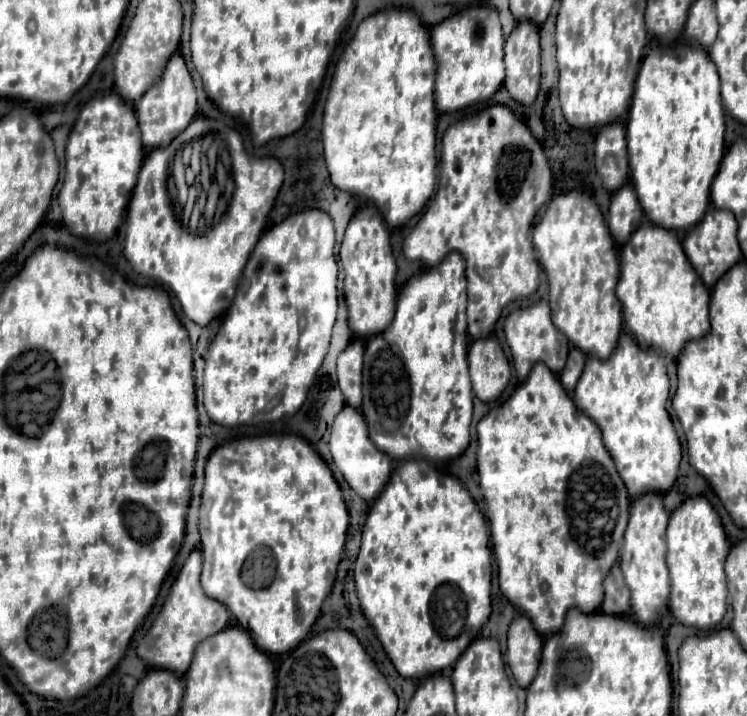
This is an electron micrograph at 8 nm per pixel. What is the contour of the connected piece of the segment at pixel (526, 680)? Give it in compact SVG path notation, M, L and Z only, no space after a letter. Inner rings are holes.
M518 615L510 625L506 657L516 683L528 689L542 659L542 637L532 631L532 623L524 615Z

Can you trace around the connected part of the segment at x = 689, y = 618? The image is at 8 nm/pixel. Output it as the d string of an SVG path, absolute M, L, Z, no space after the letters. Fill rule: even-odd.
M704 497L684 501L680 509L670 515L666 535L666 563L672 581L670 613L688 627L712 629L716 627L728 609L728 585L724 573L724 561L730 551L730 541L724 533L718 513Z

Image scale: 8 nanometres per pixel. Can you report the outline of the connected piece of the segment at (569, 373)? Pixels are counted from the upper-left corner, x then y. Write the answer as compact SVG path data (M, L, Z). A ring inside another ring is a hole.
M572 349L568 355L568 363L566 363L564 371L560 373L560 383L568 391L568 395L572 395L582 371L584 371L584 363L586 363L586 355L580 355L580 351Z

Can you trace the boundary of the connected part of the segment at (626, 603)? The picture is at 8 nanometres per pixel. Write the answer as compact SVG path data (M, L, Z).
M614 565L608 577L604 579L604 591L606 591L606 597L604 597L602 611L606 615L624 615L630 609L630 595L618 565Z

